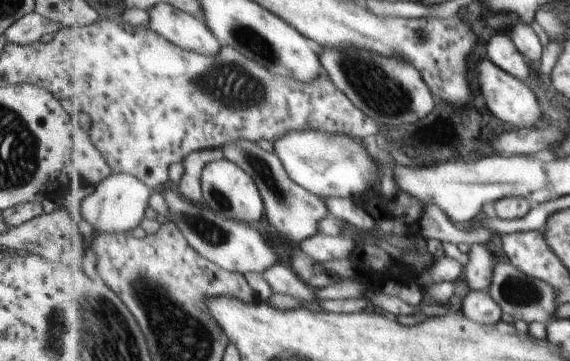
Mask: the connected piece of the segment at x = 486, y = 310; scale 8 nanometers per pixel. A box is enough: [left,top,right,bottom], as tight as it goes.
[462,290,502,325]

